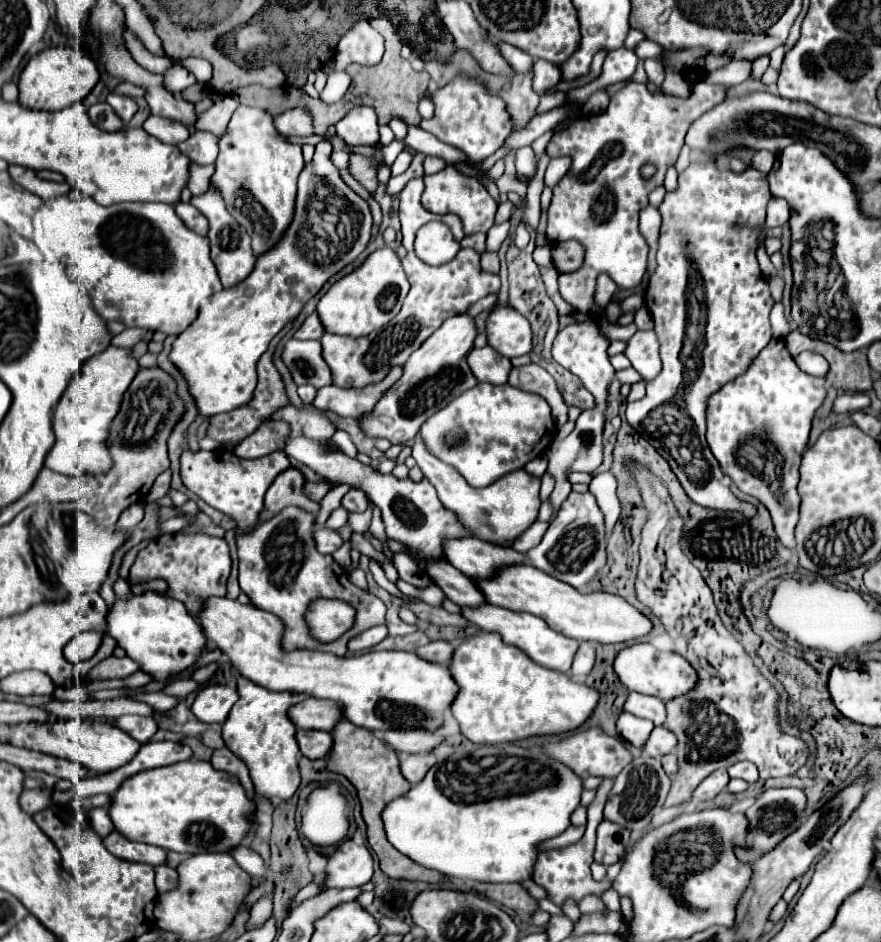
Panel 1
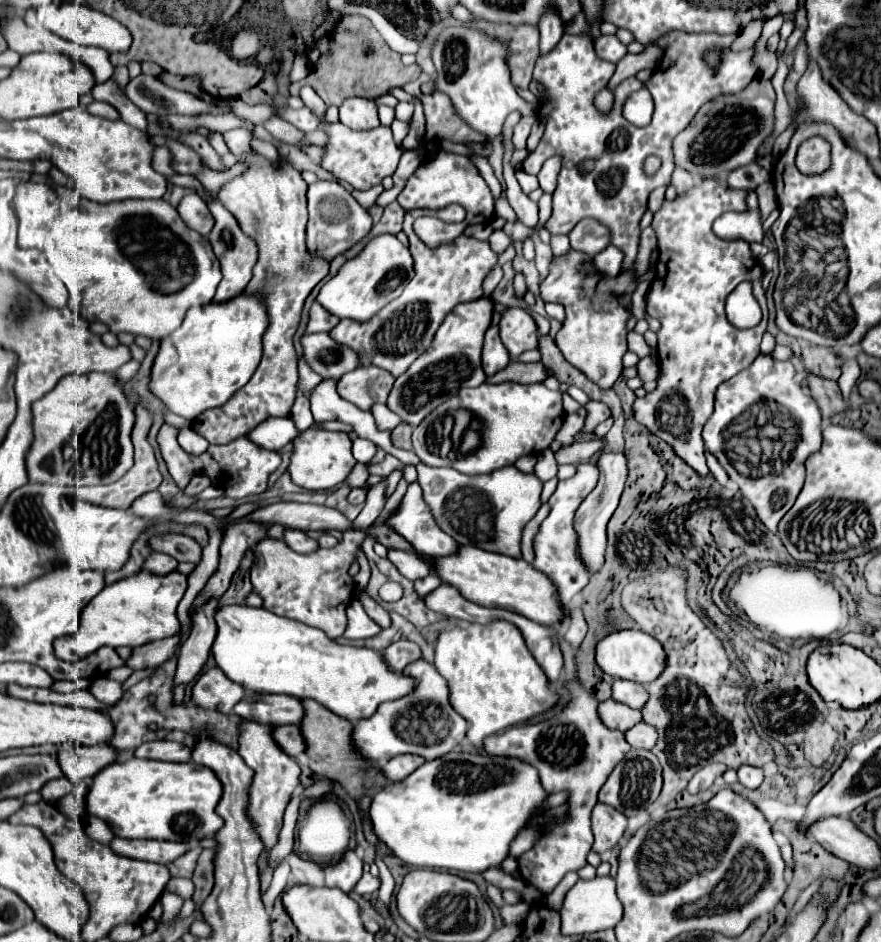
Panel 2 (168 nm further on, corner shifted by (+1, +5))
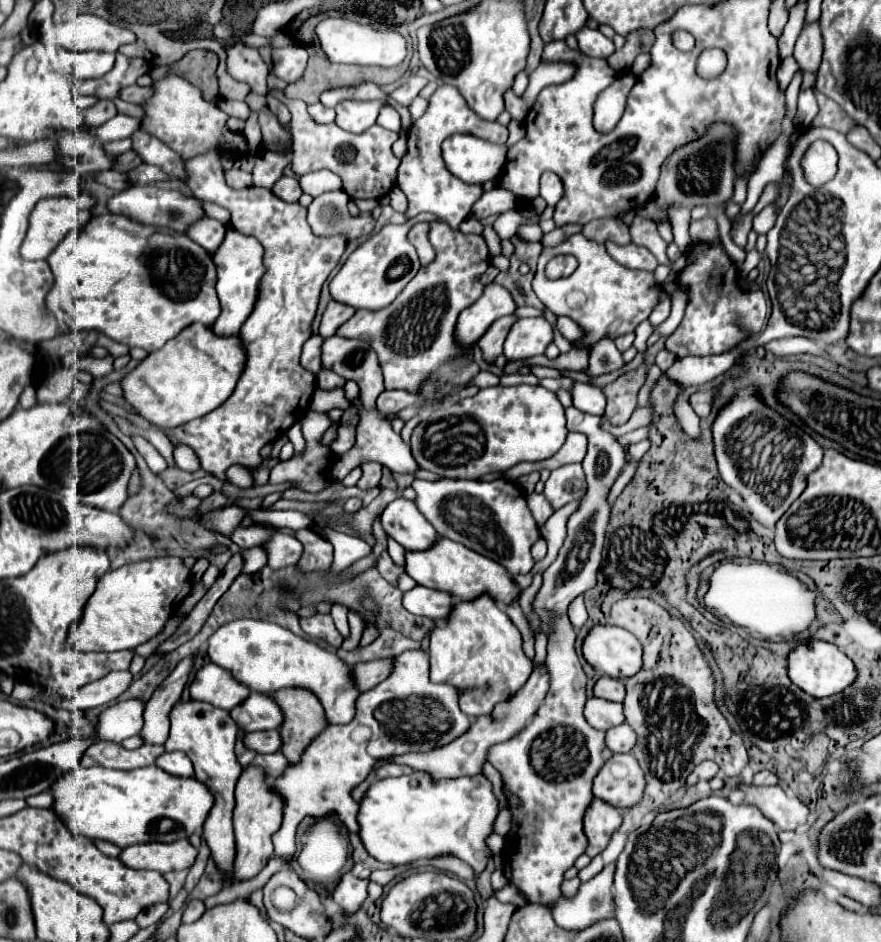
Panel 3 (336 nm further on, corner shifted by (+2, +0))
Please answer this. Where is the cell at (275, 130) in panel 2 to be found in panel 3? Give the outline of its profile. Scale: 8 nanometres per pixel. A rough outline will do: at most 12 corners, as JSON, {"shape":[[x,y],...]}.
{"shape":[[222,99],[220,109],[230,117],[248,119],[250,109],[244,101]]}

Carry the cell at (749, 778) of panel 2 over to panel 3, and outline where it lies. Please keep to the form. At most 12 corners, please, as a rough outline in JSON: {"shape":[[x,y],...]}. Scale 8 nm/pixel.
{"shape":[[760,771],[752,785],[768,787],[776,785],[778,777],[770,771]]}

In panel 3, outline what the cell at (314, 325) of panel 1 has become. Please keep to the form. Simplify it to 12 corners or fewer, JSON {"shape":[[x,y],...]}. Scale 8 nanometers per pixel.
{"shape":[[330,301],[318,333],[332,337],[354,315],[352,307]]}

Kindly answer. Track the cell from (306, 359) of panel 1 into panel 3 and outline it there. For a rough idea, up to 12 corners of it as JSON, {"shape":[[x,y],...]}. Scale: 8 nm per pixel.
{"shape":[[332,335],[322,367],[356,381],[362,407],[376,409],[384,383],[376,353],[358,339]]}

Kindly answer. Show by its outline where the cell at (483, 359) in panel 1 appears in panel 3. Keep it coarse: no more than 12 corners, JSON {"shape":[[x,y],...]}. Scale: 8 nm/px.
{"shape":[[514,317],[494,321],[478,341],[482,361],[494,365]]}

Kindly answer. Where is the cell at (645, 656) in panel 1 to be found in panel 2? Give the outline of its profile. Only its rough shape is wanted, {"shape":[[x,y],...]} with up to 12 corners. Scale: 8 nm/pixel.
{"shape":[[641,630],[597,644],[609,676],[645,684],[663,672],[665,650]]}

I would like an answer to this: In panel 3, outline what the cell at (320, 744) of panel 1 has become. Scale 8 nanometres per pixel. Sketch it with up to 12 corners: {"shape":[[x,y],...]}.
{"shape":[[280,731],[246,733],[246,747],[276,753],[282,747]]}

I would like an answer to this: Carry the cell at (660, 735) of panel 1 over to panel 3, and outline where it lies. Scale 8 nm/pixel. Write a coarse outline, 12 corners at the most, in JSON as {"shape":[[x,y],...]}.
{"shape":[[628,723],[606,731],[614,753],[630,753],[638,743]]}

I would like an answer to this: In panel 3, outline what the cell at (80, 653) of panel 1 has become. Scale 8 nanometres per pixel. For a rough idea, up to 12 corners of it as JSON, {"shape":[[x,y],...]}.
{"shape":[[154,557],[108,571],[70,627],[78,653],[134,649],[190,593]]}

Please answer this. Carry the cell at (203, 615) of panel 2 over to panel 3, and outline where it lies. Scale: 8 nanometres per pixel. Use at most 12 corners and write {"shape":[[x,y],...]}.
{"shape":[[194,655],[176,665],[146,703],[144,743],[166,743],[168,715],[188,683]]}

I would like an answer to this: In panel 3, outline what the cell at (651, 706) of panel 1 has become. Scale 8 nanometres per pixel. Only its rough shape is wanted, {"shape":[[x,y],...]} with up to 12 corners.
{"shape":[[600,677],[594,695],[622,703],[626,697],[624,681]]}

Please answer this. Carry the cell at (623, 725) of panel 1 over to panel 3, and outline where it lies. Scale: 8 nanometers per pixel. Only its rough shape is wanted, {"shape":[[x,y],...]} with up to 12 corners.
{"shape":[[588,699],[584,717],[608,731],[626,719],[620,703]]}

